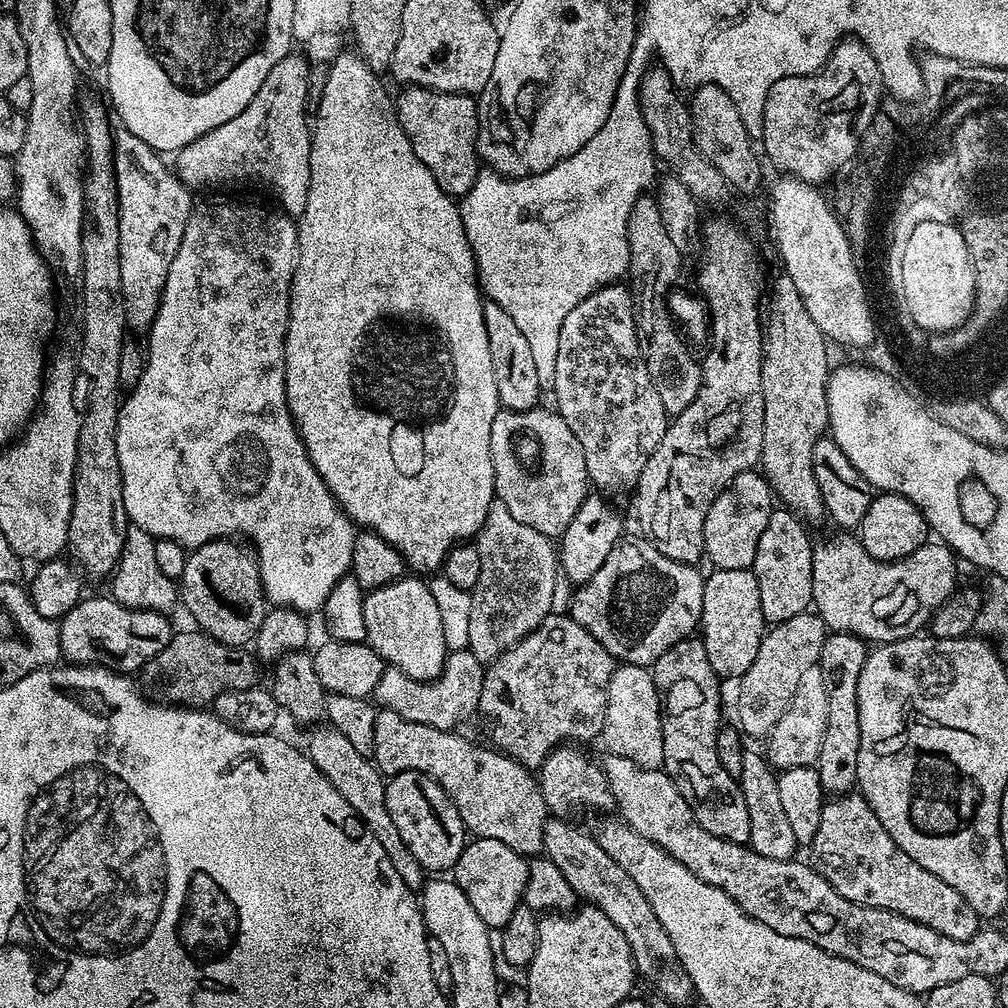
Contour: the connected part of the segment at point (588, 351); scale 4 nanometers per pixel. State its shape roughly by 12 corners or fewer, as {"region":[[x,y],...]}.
{"region":[[633,293],[570,310],[554,377],[588,479],[631,489],[670,423]]}

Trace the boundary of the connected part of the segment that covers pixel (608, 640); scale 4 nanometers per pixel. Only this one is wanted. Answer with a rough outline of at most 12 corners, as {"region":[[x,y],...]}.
{"region":[[621,539],[570,617],[651,666],[697,631],[705,573]]}

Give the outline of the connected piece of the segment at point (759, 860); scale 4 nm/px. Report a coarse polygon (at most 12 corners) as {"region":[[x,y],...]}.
{"region":[[608,754],[623,823],[750,919],[907,992],[968,945],[710,834],[667,772]]}

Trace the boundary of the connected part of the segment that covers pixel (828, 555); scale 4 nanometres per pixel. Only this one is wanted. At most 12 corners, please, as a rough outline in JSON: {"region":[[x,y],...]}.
{"region":[[855,535],[812,549],[825,629],[907,640],[957,591],[925,542],[876,560]]}

